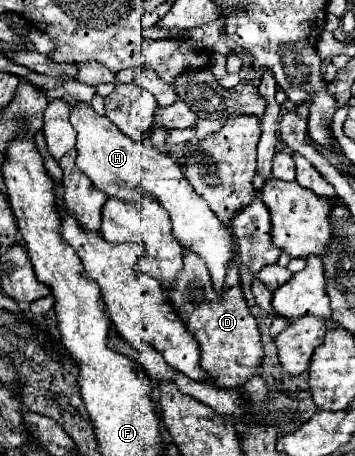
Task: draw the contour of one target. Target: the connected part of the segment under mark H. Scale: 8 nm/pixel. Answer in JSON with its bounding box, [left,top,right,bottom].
[69,103,235,291]

